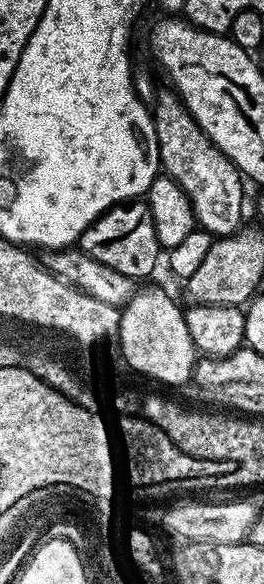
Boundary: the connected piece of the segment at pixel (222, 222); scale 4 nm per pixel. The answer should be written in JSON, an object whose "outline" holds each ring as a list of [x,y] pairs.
{"outline":[[[173,91],[159,92],[156,104],[152,109],[152,116],[161,168],[164,170],[165,176],[172,178],[188,195],[194,208],[195,222],[215,238],[230,237],[238,232],[244,225],[244,221],[242,221],[242,184],[244,184],[244,178],[239,173],[238,168],[230,162],[228,155],[224,155],[224,151],[220,151],[220,147],[216,147],[216,143],[212,143],[212,139],[208,139],[208,135],[204,135],[204,131],[196,123],[196,119],[192,119],[188,107],[177,93]]]}

